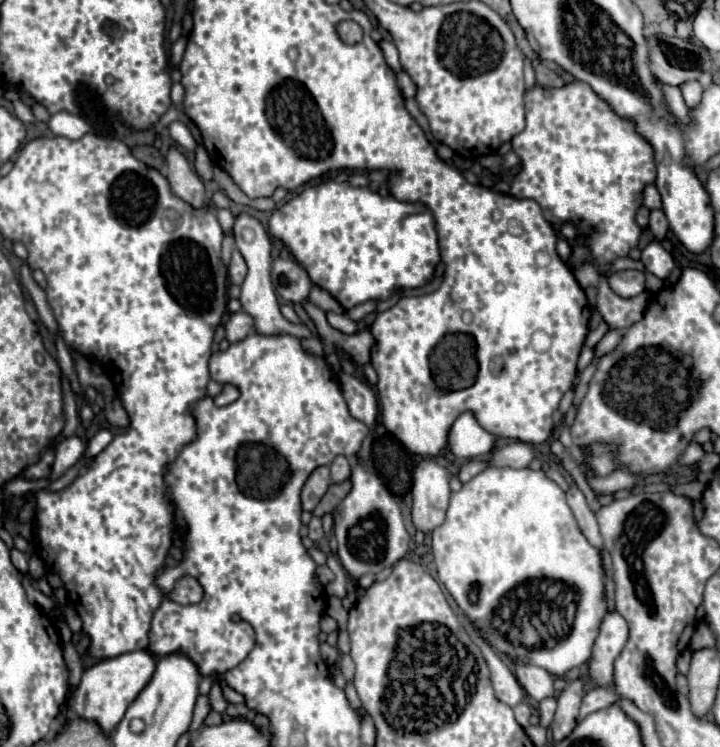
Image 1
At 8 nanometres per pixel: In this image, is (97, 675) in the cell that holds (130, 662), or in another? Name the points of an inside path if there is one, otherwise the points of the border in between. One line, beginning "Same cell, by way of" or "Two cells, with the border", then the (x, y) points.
Same cell, by way of (97, 673)

